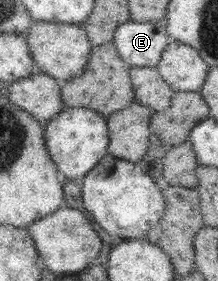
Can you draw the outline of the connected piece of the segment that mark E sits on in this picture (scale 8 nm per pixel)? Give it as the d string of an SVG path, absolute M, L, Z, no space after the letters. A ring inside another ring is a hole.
M133 20L126 22L116 28L114 43L118 48L119 54L123 60L127 61L133 67L157 67L163 58L163 51L172 43L177 42L168 34L167 27L161 26L159 22L135 22Z

